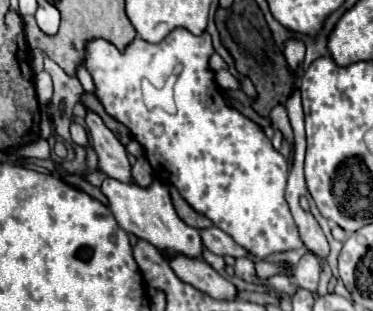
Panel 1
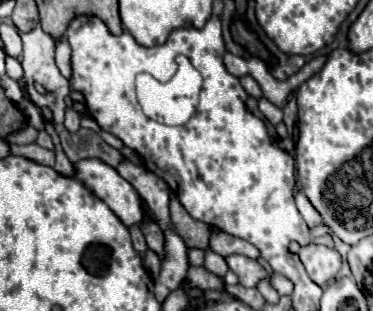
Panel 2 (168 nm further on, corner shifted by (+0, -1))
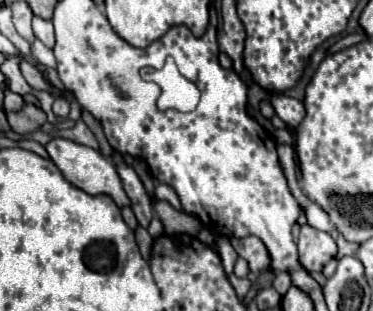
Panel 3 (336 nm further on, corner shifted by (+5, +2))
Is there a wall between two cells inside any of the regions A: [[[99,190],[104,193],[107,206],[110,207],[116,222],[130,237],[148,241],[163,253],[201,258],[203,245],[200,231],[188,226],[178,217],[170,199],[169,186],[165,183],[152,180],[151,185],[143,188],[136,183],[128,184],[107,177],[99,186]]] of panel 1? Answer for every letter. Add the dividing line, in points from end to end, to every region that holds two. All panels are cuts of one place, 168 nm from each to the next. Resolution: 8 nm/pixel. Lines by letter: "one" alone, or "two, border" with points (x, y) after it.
A: one

